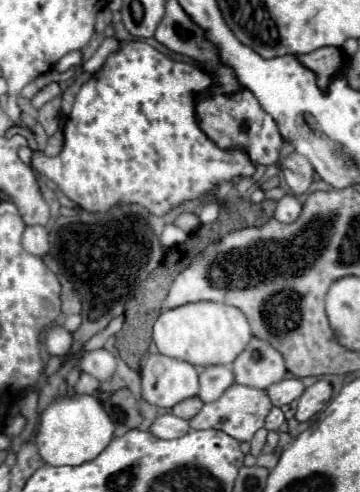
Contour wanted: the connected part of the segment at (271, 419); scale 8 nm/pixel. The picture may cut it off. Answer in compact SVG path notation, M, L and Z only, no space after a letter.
M272 408L266 416L266 430L278 430L284 424L284 412L280 408Z

